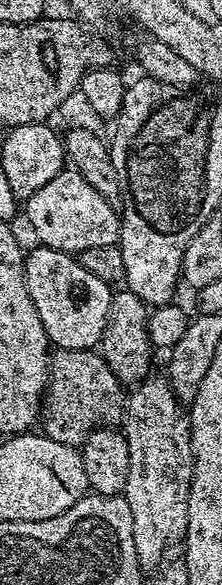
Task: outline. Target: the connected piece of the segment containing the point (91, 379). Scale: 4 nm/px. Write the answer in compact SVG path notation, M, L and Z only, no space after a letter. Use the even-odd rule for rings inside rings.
M97 349L92 350L59 350L53 351L50 360L50 381L46 384L46 396L42 400L40 415L41 429L56 444L68 444L78 448L85 442L88 435L97 430L108 430L121 423L126 412L126 398L124 384L108 368Z

